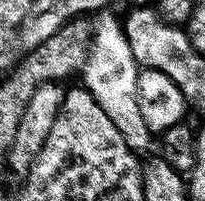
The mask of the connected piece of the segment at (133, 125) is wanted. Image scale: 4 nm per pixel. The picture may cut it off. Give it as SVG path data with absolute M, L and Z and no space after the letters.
M114 17L102 20L95 26L90 55L80 74L80 79L83 88L93 95L114 122L128 147L134 152L144 153L151 147L154 133L146 125L139 105L139 72L140 66L135 63L123 22Z

